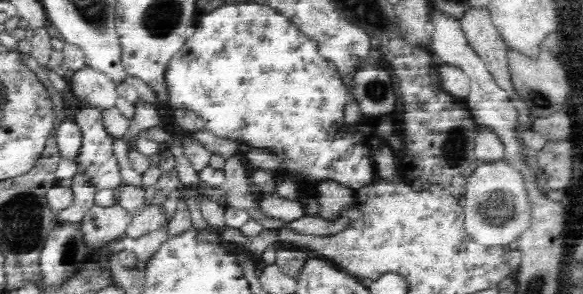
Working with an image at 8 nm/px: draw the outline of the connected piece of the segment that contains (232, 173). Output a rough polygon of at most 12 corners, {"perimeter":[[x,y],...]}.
{"perimeter":[[242,155],[225,159],[226,206],[248,210],[263,229],[288,222],[262,215],[250,192],[251,169]]}

